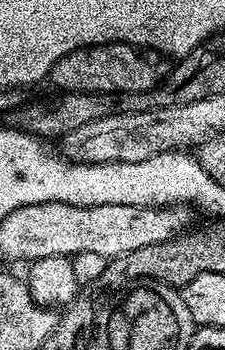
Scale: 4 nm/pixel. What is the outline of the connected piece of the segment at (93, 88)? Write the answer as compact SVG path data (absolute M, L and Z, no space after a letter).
M110 41L106 45L89 45L88 47L80 47L76 51L68 51L68 55L64 55L64 59L60 59L52 67L49 80L55 81L59 86L59 90L67 93L148 93L155 88L154 69L142 57L135 46L126 45L123 41Z

